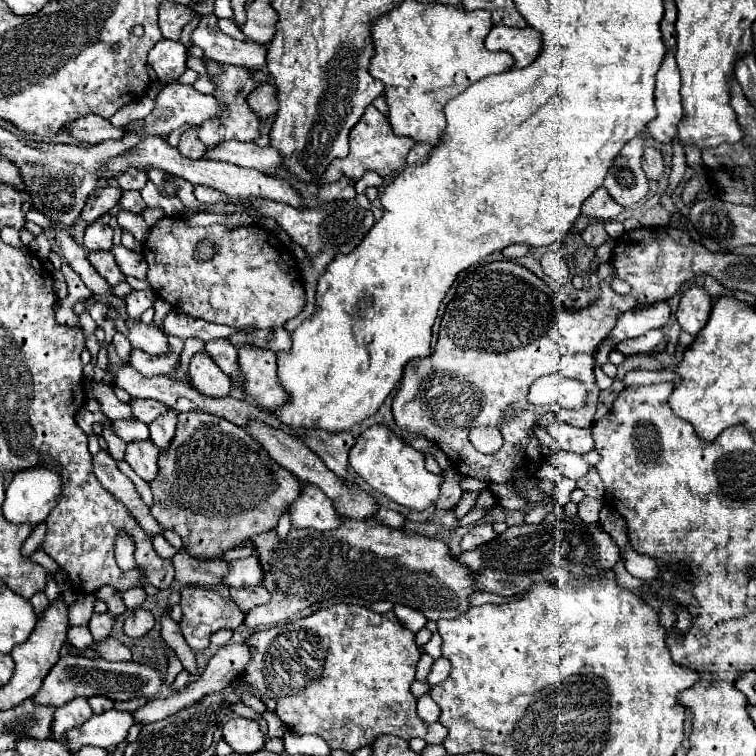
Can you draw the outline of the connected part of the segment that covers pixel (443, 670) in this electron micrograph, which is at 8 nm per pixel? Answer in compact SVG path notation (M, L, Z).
M439 657L439 659L433 663L433 669L431 669L429 677L427 677L427 685L429 685L429 689L435 687L435 685L439 685L439 683L449 675L449 671L451 671L449 661L445 661L445 657Z

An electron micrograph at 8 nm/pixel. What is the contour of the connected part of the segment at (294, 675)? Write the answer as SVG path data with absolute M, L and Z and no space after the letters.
M341 603L287 625L255 631L243 643L251 647L251 661L243 669L243 681L257 697L277 703L279 719L293 733L319 735L331 749L343 749L347 753L371 745L383 733L397 735L405 741L421 737L427 743L443 743L447 737L447 729L441 723L425 723L415 711L417 699L409 687L415 681L421 651L415 645L415 633L405 629L395 613L373 613L369 607Z

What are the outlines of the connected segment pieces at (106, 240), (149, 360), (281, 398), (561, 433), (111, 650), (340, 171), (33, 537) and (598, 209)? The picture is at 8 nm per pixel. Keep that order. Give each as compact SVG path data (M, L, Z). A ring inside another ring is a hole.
M101 219L89 223L85 229L85 247L89 251L111 249L111 245L113 245L111 239L113 239L113 229L109 225L105 225Z
M169 337L169 351L165 355L147 355L139 349L131 353L131 367L135 367L139 373L145 377L155 377L155 375L169 375L181 359L185 341L181 337Z
M253 347L239 349L239 365L245 375L245 393L263 409L275 411L289 401L277 379L277 355Z
M559 423L559 425L551 425L549 431L553 433L557 443L565 451L585 455L585 453L589 453L593 449L591 429L579 429L579 427L573 427L569 423Z
M107 637L101 643L93 643L89 649L97 651L99 657L103 657L107 661L131 661L133 659L131 649L113 637Z
M369 105L367 111L363 113L363 117L359 119L359 123L349 133L349 155L345 159L333 161L317 183L337 181L341 177L349 177L351 181L357 181L357 179L361 179L361 175L365 171L377 171L381 177L387 177L405 167L405 157L411 147L413 147L413 141L409 137L397 137L393 133L387 117L383 113L379 113L373 105Z
M46 522L40 523L37 525L31 535L24 542L22 547L22 554L25 556L30 556L32 552L34 552L37 547L43 542L47 531Z
M599 187L581 207L581 215L591 217L591 219L601 219L601 221L611 221L623 211L621 205L617 205L611 195L607 193L605 187Z

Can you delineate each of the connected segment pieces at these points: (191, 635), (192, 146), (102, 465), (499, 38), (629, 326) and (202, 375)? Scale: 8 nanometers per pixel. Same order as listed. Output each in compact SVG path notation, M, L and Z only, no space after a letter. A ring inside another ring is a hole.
M187 585L187 587L181 589L181 603L179 605L183 609L181 633L183 633L185 641L189 643L189 647L195 649L195 651L203 651L205 647L209 647L209 643L211 643L209 639L215 631L219 631L219 629L237 629L245 619L245 615L239 613L239 607L231 599L225 599L215 589Z
M189 129L189 131L185 131L185 133L181 135L177 149L179 149L179 153L183 153L183 157L187 157L187 159L201 159L201 157L203 157L203 151L205 151L205 145L197 139L195 129Z
M101 449L97 455L93 455L93 471L95 471L95 477L99 479L99 483L103 485L103 489L111 491L131 511L131 515L139 521L139 525L147 533L159 535L165 531L155 521L155 517L151 517L151 509L143 503L143 499L135 491L135 485L131 483L131 479L119 471L117 461L107 451Z
M493 25L485 37L485 47L489 51L507 51L513 57L515 67L527 67L539 55L543 47L541 35L533 27L515 29L507 25Z
M657 301L655 305L645 305L643 309L621 313L609 337L595 351L595 365L603 367L609 361L609 351L613 351L617 343L631 337L639 337L651 329L661 329L669 323L669 317L671 317L671 309L669 303L665 301Z
M197 353L189 363L189 385L205 397L227 397L231 391L231 381L227 375L215 367L211 357Z

